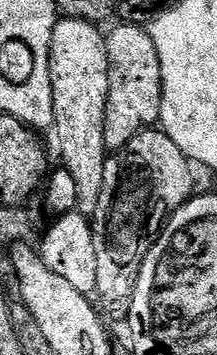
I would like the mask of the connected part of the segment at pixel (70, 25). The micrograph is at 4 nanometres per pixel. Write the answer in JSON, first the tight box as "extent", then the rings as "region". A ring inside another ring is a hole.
{"extent":[50,19,108,217],"region":[[[59,19],[52,34],[50,47],[50,77],[52,78],[52,102],[54,103],[53,135],[58,135],[58,152],[62,155],[61,167],[72,174],[76,182],[77,211],[93,217],[96,202],[100,202],[100,190],[104,190],[104,166],[108,149],[104,142],[104,114],[108,106],[108,50],[103,29],[86,20]]]}

